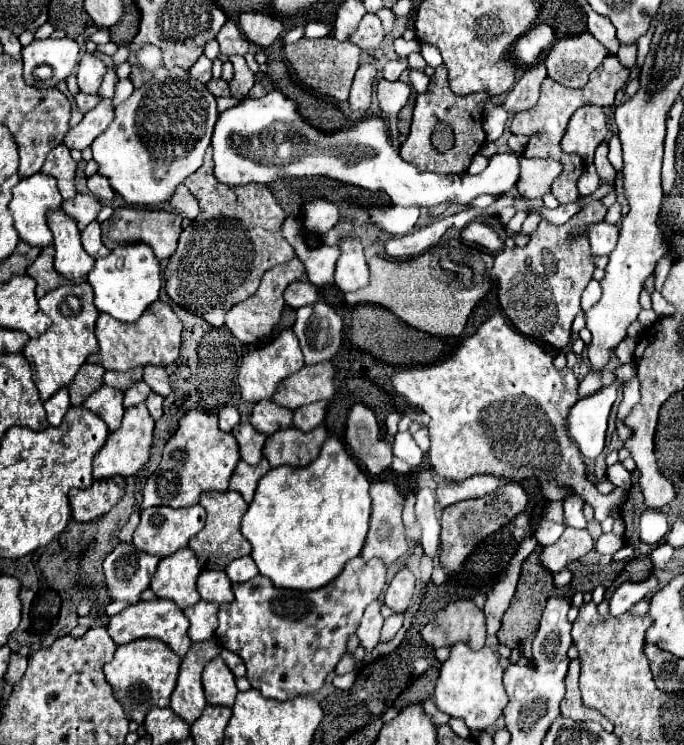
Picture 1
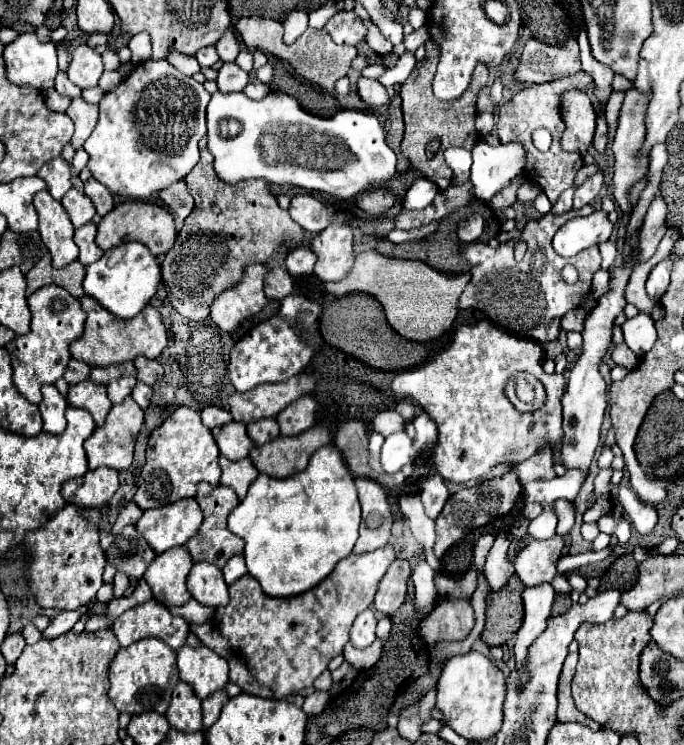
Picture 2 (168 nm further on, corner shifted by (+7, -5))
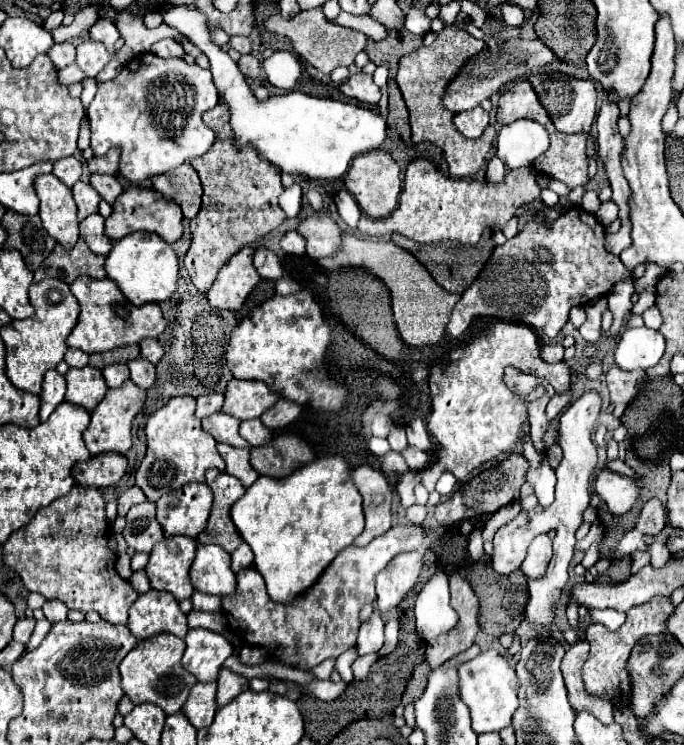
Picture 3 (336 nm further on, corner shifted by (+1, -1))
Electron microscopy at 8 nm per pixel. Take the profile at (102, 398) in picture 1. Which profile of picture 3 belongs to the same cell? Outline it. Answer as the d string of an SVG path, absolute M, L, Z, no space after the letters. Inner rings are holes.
M94 367L70 369L66 373L66 383L68 383L66 401L74 405L82 405L88 411L94 409L94 405L98 405L98 401L102 401L102 397L108 391L102 371Z

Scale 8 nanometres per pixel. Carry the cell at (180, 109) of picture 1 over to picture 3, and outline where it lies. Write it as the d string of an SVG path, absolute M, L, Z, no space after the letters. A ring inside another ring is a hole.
M144 53L130 65L124 65L116 79L98 83L98 93L86 109L92 129L90 147L94 149L94 157L104 157L112 147L122 149L118 175L126 177L132 183L152 179L194 157L204 155L212 147L216 133L204 125L202 113L214 105L218 105L218 91L214 87L210 71L200 69L198 65L188 65L184 59L162 59L154 53Z

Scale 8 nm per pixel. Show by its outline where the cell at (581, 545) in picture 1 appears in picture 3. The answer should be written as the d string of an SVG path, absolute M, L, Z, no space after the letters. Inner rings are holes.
M538 535L532 545L528 547L528 555L520 567L526 577L538 579L544 575L548 563L552 559L552 539L550 535Z

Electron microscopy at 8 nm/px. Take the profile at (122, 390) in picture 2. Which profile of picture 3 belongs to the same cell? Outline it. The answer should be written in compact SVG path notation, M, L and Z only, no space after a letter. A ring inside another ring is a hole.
M110 365L110 367L102 369L102 375L104 375L106 385L108 385L110 389L118 389L118 387L122 387L124 381L130 379L126 365Z

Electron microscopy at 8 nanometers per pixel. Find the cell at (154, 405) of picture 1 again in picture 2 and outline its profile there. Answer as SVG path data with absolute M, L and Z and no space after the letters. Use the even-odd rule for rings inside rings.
M138 381L136 387L132 389L132 399L134 399L142 409L146 409L148 403L150 403L150 397L152 397L152 387L146 385L146 383L142 383L142 381Z

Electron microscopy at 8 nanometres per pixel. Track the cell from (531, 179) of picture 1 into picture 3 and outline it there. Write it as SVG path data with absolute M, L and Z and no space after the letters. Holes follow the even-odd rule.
M492 157L492 159L488 161L486 177L488 177L490 183L494 183L494 185L502 185L502 183L504 183L504 177L506 177L506 167L504 167L500 161L496 161L498 157ZM492 159L494 159L494 161L492 161Z

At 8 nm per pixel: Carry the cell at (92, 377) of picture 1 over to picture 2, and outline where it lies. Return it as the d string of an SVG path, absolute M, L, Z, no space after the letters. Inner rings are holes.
M70 359L68 369L66 369L66 373L64 373L64 379L68 381L68 385L72 385L72 383L80 383L80 381L88 379L88 373L90 373L90 367L88 367L84 361Z

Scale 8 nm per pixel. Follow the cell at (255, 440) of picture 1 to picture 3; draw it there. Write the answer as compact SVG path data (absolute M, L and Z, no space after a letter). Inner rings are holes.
M216 413L202 419L202 429L208 431L218 443L234 447L250 447L250 443L240 435L240 421L228 413Z

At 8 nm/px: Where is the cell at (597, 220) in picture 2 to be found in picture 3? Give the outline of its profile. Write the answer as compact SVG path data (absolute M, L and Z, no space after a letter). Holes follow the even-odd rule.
M608 201L608 203L602 203L598 213L596 213L596 219L602 227L608 227L610 223L614 223L618 219L618 207L614 201Z

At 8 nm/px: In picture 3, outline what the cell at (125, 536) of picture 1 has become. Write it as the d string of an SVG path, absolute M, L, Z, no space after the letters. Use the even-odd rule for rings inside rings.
M136 485L126 489L118 499L118 515L126 517L126 513L130 511L132 505L138 505L138 503L144 503L144 501L146 501L146 495Z

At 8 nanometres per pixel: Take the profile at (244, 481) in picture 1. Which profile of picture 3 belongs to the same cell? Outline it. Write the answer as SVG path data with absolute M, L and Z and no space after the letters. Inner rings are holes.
M218 443L218 453L226 461L226 473L240 479L244 487L250 487L260 477L250 465L250 449L238 449L226 443Z

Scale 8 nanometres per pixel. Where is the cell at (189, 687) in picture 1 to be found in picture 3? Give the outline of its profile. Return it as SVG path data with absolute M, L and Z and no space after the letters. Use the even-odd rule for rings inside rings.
M196 683L190 689L182 713L196 729L208 727L216 715L216 683Z

